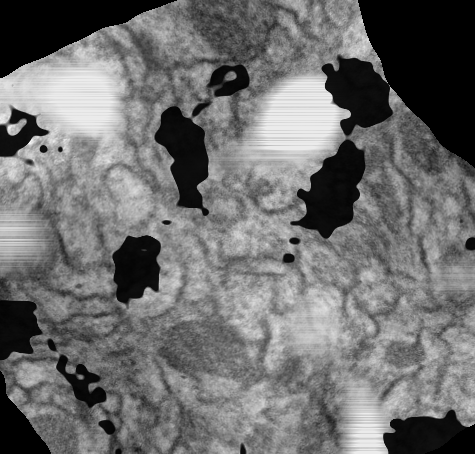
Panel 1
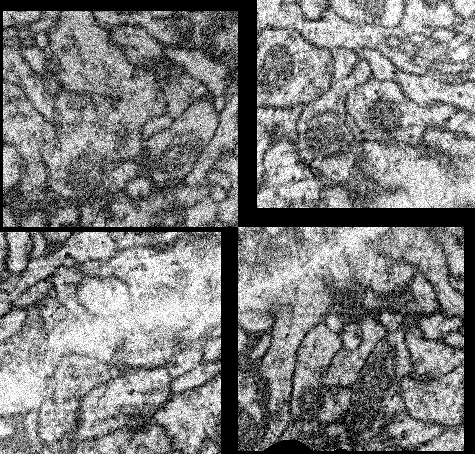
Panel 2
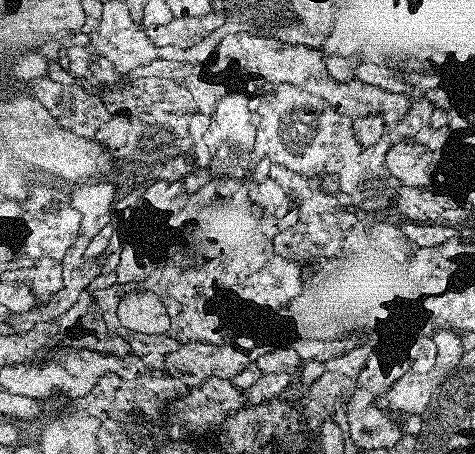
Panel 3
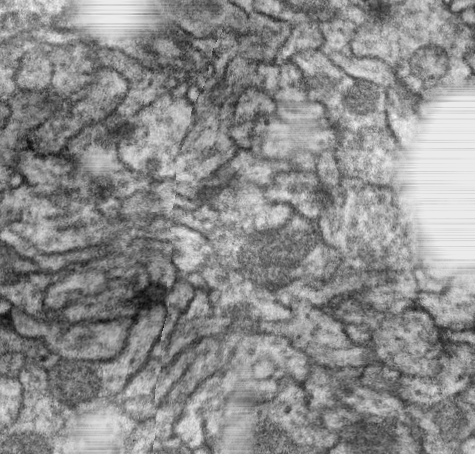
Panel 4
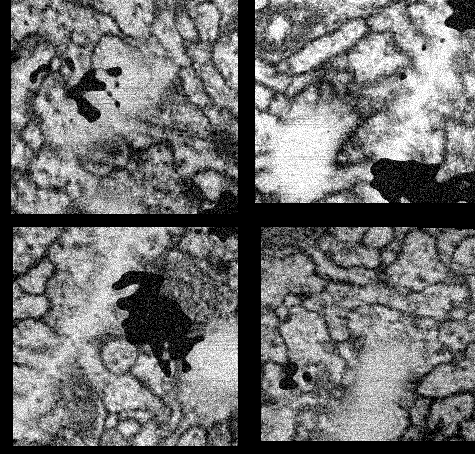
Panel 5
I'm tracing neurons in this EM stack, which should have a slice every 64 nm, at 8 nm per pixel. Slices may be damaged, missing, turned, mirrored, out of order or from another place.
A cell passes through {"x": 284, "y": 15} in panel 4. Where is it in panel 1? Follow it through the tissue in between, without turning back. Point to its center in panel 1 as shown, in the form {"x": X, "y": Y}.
{"x": 459, "y": 285}

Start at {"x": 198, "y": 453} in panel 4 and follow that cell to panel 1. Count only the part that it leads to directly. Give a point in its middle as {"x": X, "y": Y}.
{"x": 18, "y": 397}

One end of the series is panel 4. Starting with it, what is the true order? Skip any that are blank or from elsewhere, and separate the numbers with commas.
4, 1, 5, 3, 2

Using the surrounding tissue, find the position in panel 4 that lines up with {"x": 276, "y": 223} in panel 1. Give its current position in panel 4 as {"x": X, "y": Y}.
{"x": 197, "y": 138}

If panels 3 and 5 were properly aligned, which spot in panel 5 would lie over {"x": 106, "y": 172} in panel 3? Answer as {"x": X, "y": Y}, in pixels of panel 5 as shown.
{"x": 442, "y": 389}

